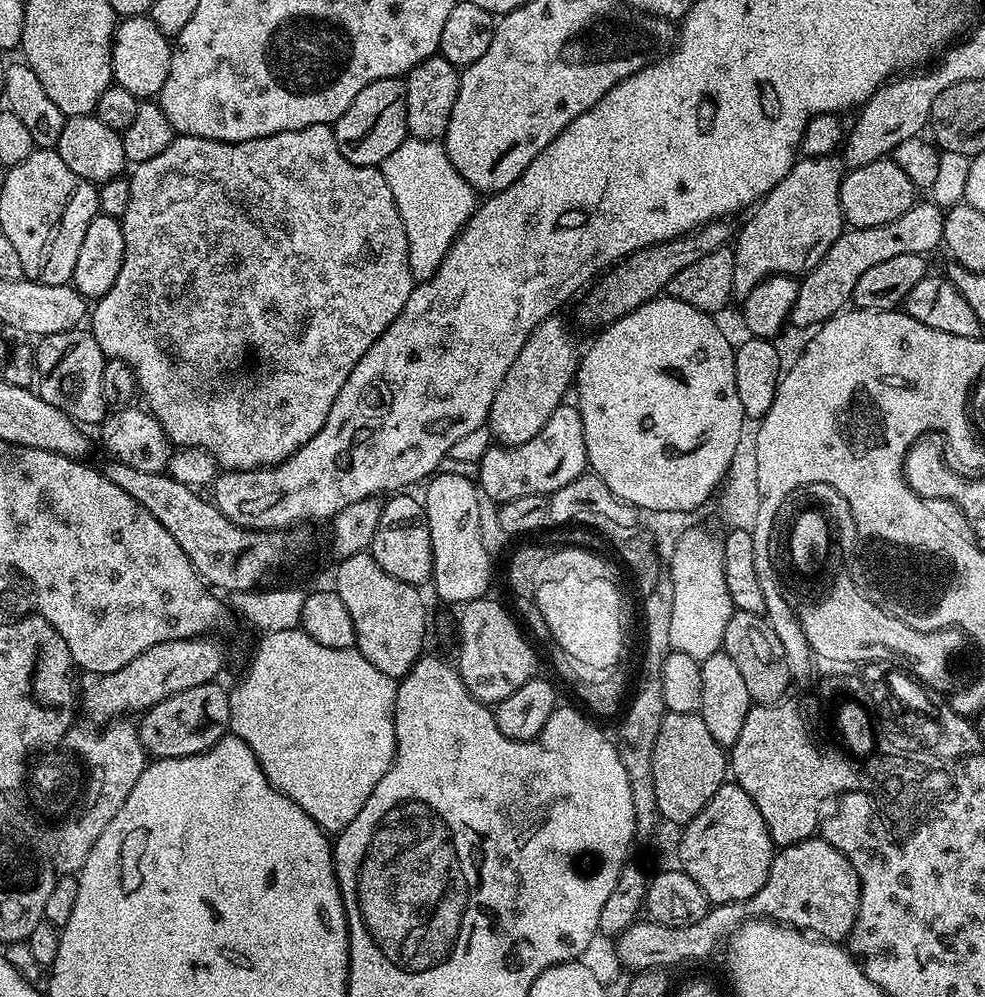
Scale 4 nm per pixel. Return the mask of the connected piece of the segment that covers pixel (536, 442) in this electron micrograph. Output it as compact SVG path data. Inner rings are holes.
M565 402L559 404L550 414L546 426L530 438L530 442L522 442L515 446L489 446L479 460L480 474L478 487L485 497L496 500L497 505L510 502L514 498L523 496L548 496L556 492L566 482L574 482L574 478L585 475L589 467L588 455L586 454L586 438L582 430L582 418L580 409L575 403Z

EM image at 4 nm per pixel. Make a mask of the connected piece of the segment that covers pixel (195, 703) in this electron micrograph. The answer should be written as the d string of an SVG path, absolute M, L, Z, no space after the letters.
M220 682L193 686L191 690L182 690L162 702L158 702L153 708L143 713L144 724L139 725L140 740L144 743L144 751L149 757L169 760L170 758L182 758L183 756L197 756L206 750L210 750L223 736L229 735L230 729L230 698L229 689L223 688Z

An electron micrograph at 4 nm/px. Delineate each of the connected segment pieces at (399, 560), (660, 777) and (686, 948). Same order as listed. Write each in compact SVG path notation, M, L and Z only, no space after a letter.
M396 494L384 500L382 519L378 522L378 530L374 533L371 554L390 574L390 578L398 578L407 584L427 585L432 578L432 543L430 542L430 526L424 513L423 503L412 494Z
M666 711L658 728L657 740L654 742L653 772L655 797L661 820L669 820L683 826L690 823L702 810L702 806L706 806L706 802L710 802L710 798L714 798L714 794L718 794L720 787L726 783L726 777L730 772L730 760L725 749L721 748L718 742L714 742L710 729L706 722L702 722L699 714Z
M823 838L803 840L785 844L773 855L766 886L762 886L762 890L758 890L754 898L745 900L742 904L717 904L709 907L708 913L690 926L662 926L647 918L637 919L622 935L615 937L616 956L626 967L636 972L644 972L648 968L671 969L672 964L684 964L687 960L700 960L703 956L710 955L719 944L721 947L725 937L735 932L749 918L763 918L778 924L787 924L790 928L815 934L822 940L844 942L851 937L859 905L860 879L848 859Z

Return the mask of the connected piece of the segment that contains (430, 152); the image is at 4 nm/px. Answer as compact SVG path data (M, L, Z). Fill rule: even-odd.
M406 139L379 169L386 178L386 186L390 186L390 194L394 194L398 214L404 223L412 279L416 282L428 280L438 266L442 266L457 234L476 212L478 193L454 168L440 140Z

